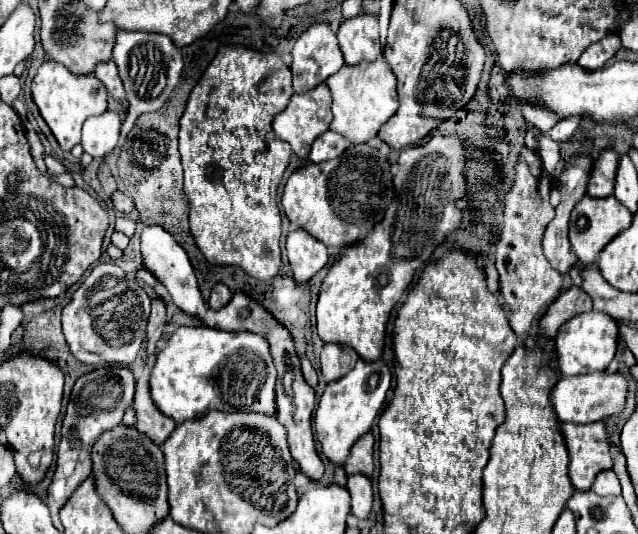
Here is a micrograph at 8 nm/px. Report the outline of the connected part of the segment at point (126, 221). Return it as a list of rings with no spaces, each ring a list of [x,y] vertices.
[[[118,216],[116,218],[116,230],[124,232],[128,238],[132,238],[134,232],[136,232],[136,222],[130,220],[130,218],[126,218],[126,216]]]

